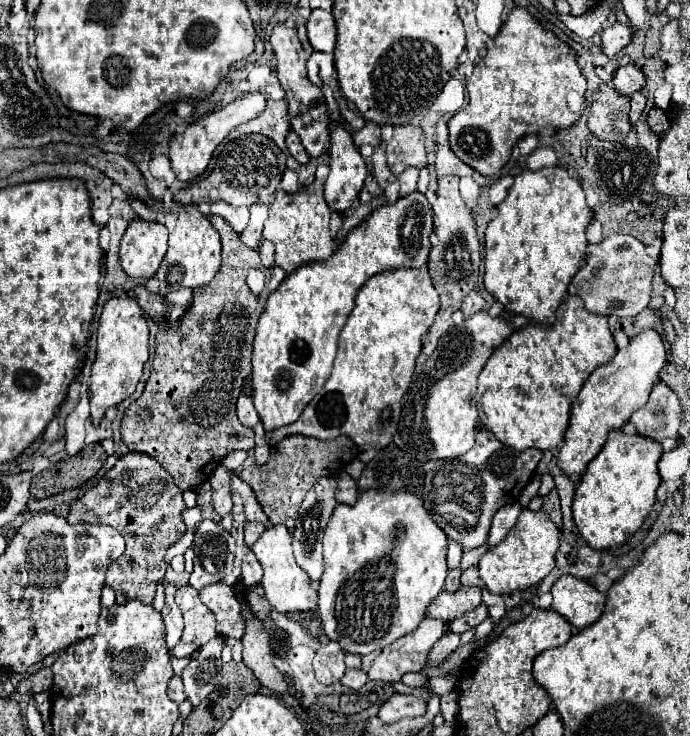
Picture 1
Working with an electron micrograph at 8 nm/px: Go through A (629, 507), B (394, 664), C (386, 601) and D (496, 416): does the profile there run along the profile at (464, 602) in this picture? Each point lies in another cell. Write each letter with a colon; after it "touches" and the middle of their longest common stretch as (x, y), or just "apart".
A: apart
B: touches (437, 619)
C: touches (432, 601)
D: apart

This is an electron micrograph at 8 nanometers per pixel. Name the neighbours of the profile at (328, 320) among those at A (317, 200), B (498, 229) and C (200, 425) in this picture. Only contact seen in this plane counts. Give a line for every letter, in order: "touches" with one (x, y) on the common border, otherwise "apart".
A: touches (314, 261)
B: apart
C: touches (254, 334)

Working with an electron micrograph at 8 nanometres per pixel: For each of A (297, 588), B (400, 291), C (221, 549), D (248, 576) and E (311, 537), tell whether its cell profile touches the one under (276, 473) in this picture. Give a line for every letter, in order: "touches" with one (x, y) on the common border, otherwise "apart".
A: touches (284, 526)
B: touches (319, 439)
C: apart
D: apart
E: touches (305, 496)

